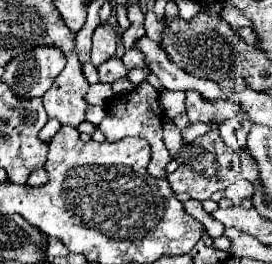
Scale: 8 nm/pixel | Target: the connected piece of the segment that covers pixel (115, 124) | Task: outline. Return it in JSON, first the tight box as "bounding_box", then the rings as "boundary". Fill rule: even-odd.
{"bounding_box":[97,82,171,178],"boundary":[[[143,82],[139,84],[139,88],[135,88],[133,92],[129,94],[119,94],[115,98],[111,98],[111,102],[105,106],[105,112],[107,116],[103,118],[103,122],[97,126],[107,142],[113,142],[113,140],[121,140],[125,136],[137,136],[137,138],[145,138],[151,146],[151,162],[149,162],[149,174],[151,176],[157,176],[157,178],[163,178],[167,176],[165,174],[165,166],[167,162],[171,160],[169,158],[169,150],[165,148],[163,144],[163,136],[161,136],[161,124],[163,124],[163,110],[159,106],[159,96],[157,96],[157,90],[149,84],[149,82]]]}

